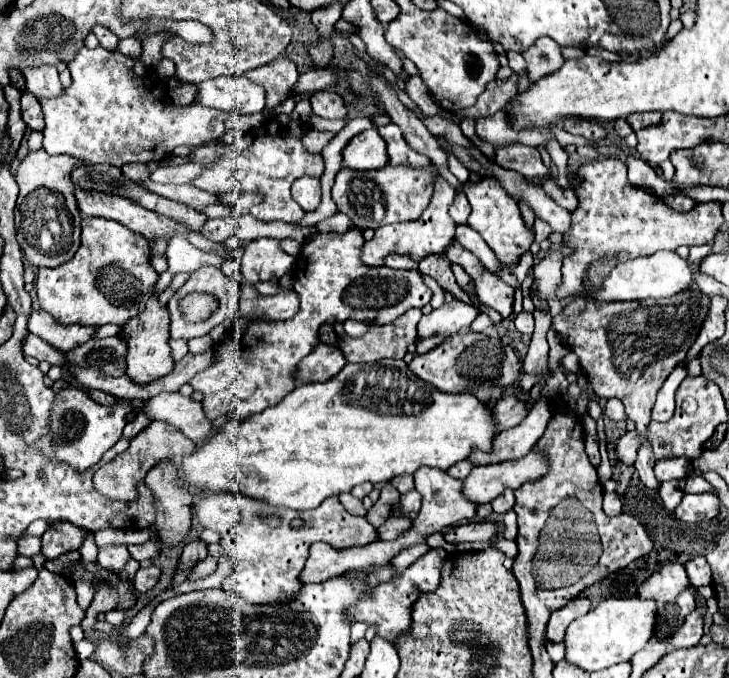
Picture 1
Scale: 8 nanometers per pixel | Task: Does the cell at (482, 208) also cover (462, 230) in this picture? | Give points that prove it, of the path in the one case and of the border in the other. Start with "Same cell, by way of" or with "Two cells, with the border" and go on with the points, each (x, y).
Two cells, with the border (467, 224), (471, 229), (477, 231), (483, 238), (483, 241), (494, 251), (495, 257), (500, 261), (502, 268)

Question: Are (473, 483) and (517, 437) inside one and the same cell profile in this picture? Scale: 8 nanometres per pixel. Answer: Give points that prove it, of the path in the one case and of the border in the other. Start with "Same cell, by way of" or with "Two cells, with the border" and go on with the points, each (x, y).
Two cells, with the border (474, 466), (485, 466), (521, 459), (521, 457), (525, 457), (527, 453), (534, 450)

